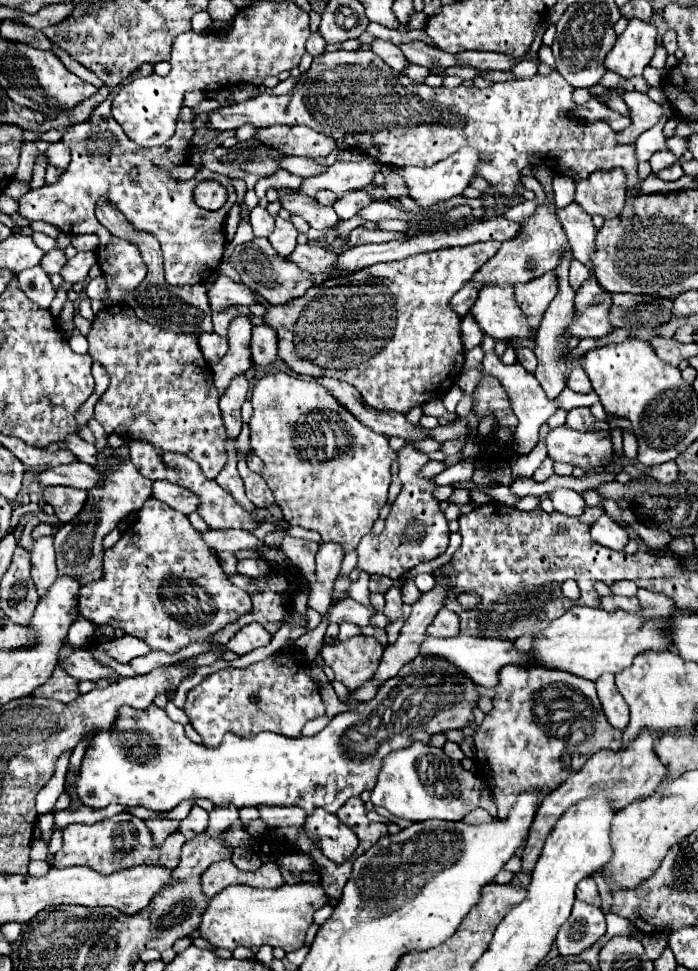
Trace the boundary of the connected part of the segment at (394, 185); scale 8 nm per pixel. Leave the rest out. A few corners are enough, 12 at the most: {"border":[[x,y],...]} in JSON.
{"border":[[396,168],[384,172],[386,192],[392,198],[408,194]]}

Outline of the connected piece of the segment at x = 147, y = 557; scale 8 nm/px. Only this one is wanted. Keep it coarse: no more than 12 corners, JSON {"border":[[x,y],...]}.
{"border":[[156,498],[80,590],[150,650],[208,642],[252,602]]}

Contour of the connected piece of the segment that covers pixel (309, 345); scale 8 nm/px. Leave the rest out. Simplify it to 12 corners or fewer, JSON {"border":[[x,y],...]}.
{"border":[[500,250],[414,254],[268,306],[278,358],[370,408],[444,398],[448,300]]}

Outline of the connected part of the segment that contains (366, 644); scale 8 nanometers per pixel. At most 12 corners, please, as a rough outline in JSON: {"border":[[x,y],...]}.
{"border":[[372,636],[322,646],[348,690],[372,680],[384,646]]}

